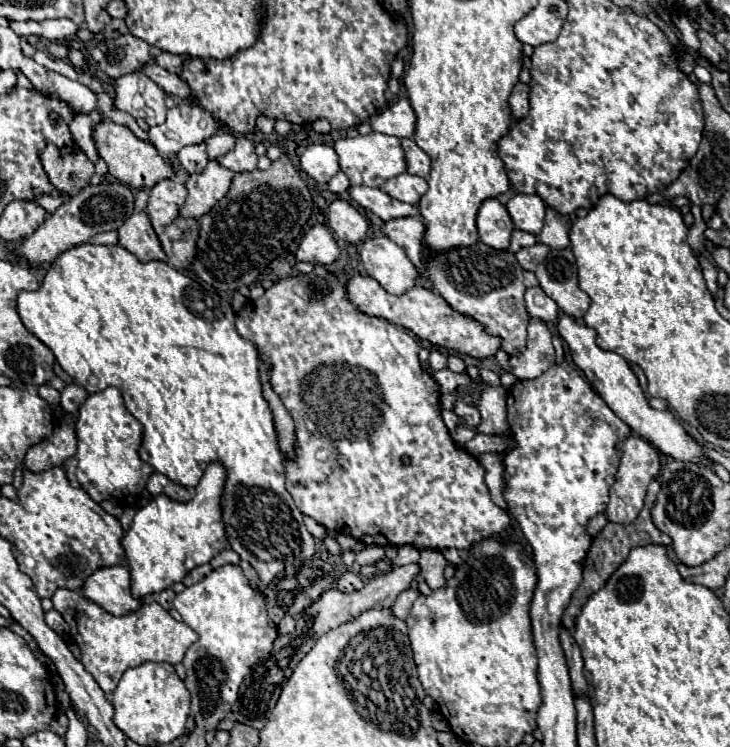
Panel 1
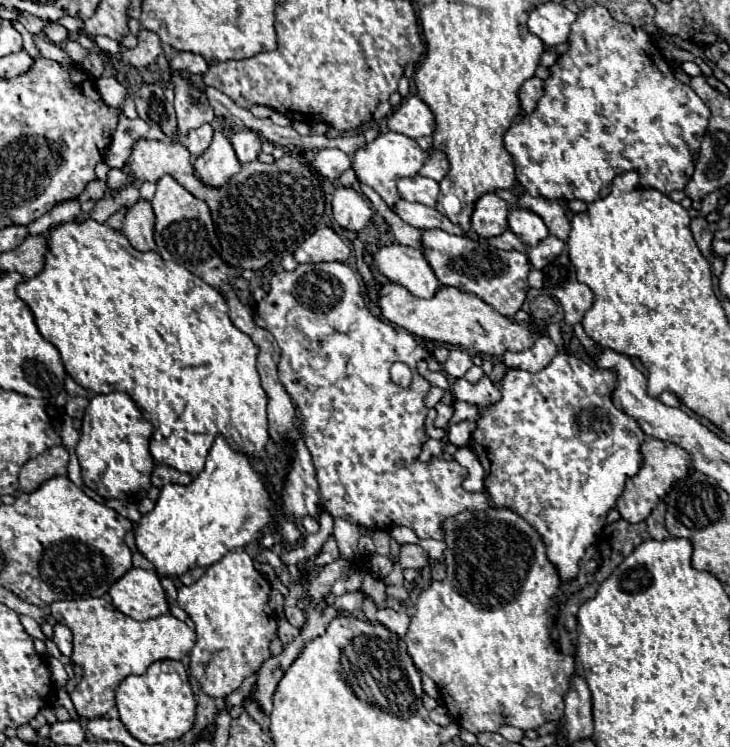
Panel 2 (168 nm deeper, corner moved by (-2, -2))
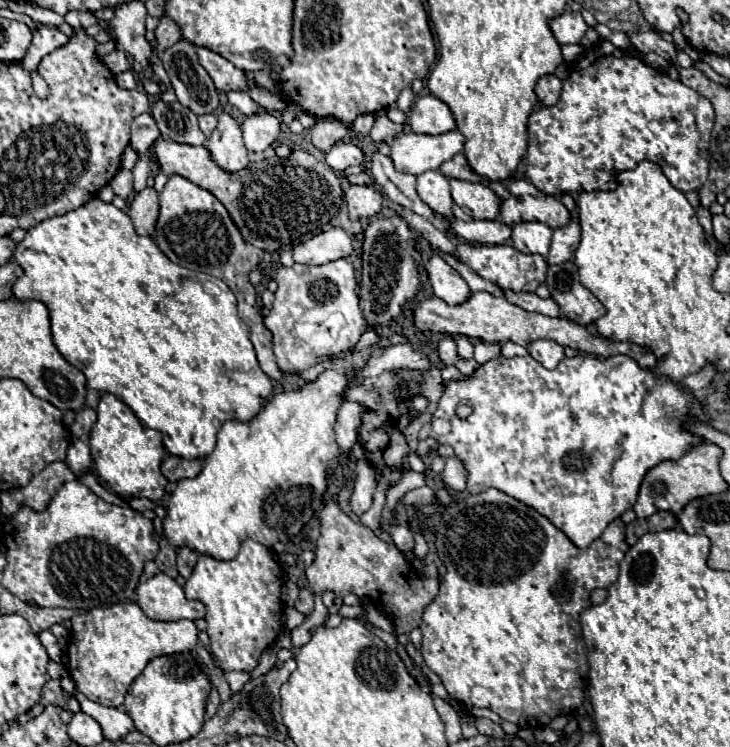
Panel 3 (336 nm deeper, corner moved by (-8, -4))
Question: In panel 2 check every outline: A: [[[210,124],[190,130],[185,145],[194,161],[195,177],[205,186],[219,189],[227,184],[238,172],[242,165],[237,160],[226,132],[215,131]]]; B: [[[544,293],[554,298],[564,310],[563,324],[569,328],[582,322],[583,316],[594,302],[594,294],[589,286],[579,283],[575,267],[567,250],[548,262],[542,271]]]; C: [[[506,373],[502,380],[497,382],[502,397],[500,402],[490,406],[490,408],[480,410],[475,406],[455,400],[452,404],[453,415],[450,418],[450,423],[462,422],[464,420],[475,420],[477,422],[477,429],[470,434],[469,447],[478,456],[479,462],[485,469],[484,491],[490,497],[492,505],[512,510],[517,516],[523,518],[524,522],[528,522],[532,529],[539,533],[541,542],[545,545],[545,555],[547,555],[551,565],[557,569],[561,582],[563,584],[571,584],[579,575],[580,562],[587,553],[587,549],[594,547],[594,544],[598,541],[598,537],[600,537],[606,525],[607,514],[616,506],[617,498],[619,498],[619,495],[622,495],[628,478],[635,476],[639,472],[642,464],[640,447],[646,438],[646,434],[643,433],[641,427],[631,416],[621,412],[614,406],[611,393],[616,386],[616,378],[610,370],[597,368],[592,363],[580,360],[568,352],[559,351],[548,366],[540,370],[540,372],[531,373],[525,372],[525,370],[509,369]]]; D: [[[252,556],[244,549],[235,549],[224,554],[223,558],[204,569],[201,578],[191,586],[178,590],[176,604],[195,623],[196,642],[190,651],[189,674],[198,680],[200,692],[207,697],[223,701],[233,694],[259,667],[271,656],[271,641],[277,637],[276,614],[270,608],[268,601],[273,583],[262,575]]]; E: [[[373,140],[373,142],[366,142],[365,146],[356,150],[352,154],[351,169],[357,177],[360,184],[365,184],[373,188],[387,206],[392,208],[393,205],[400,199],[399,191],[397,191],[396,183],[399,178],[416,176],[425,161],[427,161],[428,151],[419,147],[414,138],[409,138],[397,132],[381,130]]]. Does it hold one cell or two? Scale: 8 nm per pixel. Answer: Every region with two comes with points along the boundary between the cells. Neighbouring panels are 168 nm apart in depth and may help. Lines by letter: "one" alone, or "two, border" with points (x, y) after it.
A: two, border (214, 132), (208, 146), (193, 160)
B: one
C: one
D: one
E: one

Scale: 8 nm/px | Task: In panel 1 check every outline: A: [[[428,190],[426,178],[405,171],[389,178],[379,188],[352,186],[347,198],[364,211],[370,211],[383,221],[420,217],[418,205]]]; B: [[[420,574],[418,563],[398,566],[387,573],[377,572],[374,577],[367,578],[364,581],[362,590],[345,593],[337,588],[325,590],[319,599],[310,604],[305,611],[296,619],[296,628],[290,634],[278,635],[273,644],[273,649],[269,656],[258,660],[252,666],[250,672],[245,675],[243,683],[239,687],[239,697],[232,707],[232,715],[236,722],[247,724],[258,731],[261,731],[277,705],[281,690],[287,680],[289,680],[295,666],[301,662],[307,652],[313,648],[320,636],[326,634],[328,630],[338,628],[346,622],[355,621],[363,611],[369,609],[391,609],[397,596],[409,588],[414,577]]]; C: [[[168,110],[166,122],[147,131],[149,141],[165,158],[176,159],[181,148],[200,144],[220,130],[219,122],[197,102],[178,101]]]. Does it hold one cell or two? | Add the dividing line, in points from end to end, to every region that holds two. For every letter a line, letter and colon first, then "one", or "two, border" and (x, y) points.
A: two, border (379, 189), (386, 191), (400, 201), (417, 205)
B: one
C: one

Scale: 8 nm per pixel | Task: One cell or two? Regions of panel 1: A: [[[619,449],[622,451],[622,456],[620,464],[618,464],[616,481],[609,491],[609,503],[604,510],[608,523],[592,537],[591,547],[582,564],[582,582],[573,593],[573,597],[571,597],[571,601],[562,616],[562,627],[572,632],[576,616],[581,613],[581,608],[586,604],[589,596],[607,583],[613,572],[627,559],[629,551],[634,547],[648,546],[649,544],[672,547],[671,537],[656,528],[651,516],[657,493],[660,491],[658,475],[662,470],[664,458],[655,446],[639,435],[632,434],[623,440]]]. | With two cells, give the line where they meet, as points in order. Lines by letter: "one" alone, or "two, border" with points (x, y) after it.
A: two, border (657, 479), (654, 479), (647, 486), (640, 512), (629, 523), (608, 522)

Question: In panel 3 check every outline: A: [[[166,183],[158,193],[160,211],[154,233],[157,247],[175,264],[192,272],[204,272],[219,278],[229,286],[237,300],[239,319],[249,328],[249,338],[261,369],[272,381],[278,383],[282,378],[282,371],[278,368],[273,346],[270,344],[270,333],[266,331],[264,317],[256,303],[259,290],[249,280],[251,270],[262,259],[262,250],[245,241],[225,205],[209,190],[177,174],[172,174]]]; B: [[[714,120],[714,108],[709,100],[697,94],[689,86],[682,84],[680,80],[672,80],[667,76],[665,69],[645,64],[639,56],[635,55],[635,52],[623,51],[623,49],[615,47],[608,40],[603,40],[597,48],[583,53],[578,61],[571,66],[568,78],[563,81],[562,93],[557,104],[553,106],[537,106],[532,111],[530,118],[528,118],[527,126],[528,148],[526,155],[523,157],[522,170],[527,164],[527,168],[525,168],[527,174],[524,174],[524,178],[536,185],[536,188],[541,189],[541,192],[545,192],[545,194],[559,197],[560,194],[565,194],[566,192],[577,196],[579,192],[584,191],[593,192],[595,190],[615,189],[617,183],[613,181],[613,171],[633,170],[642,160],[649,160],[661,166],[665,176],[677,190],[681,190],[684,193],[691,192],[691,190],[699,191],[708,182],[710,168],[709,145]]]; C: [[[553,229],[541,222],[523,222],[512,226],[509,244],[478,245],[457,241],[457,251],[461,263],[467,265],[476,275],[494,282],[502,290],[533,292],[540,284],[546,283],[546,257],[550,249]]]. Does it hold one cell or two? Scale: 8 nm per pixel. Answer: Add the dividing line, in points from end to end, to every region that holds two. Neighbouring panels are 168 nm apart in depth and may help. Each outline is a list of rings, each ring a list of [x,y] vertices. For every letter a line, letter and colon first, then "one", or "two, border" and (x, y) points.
A: one
B: one
C: two, border (509, 244), (522, 253), (539, 254), (545, 257)

